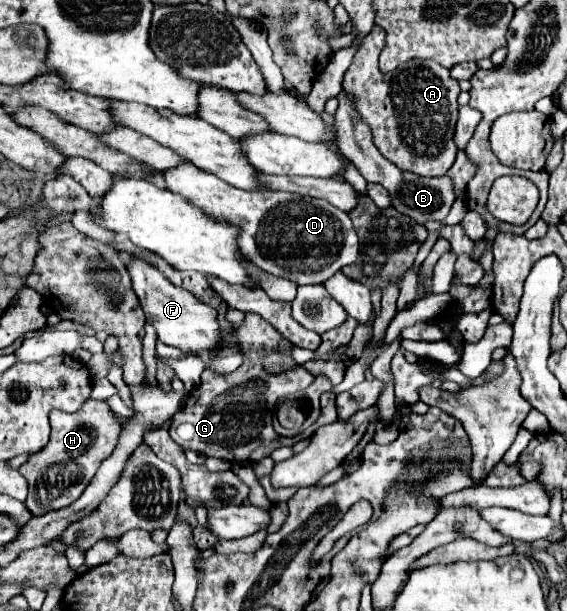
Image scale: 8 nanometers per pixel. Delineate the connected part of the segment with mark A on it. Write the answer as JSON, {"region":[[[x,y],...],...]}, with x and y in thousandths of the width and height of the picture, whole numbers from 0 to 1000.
{"region":[[[665,41],[640,64],[608,119],[605,146],[623,152],[633,188],[658,214],[658,234],[668,250],[711,280],[746,290],[778,290],[802,267],[802,201],[810,136],[795,129],[792,113],[760,97],[725,97],[690,119],[668,116],[668,87],[679,74],[679,51]]]}

